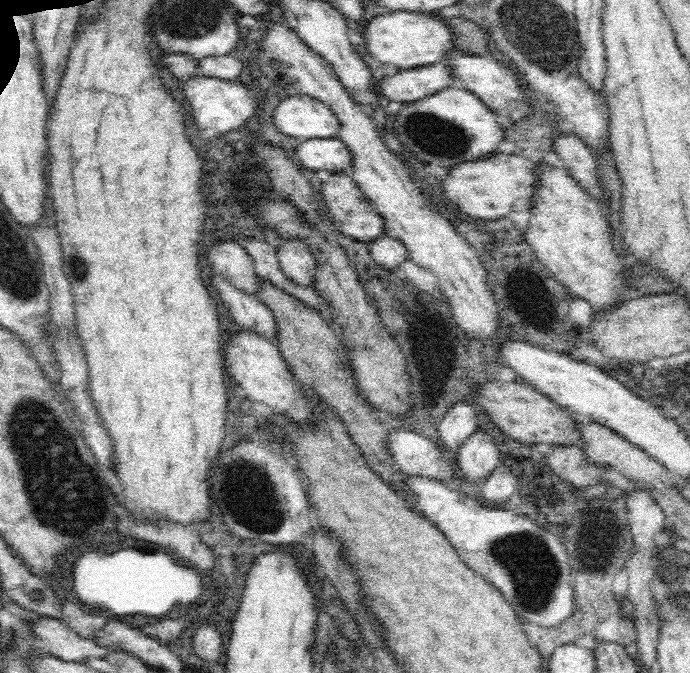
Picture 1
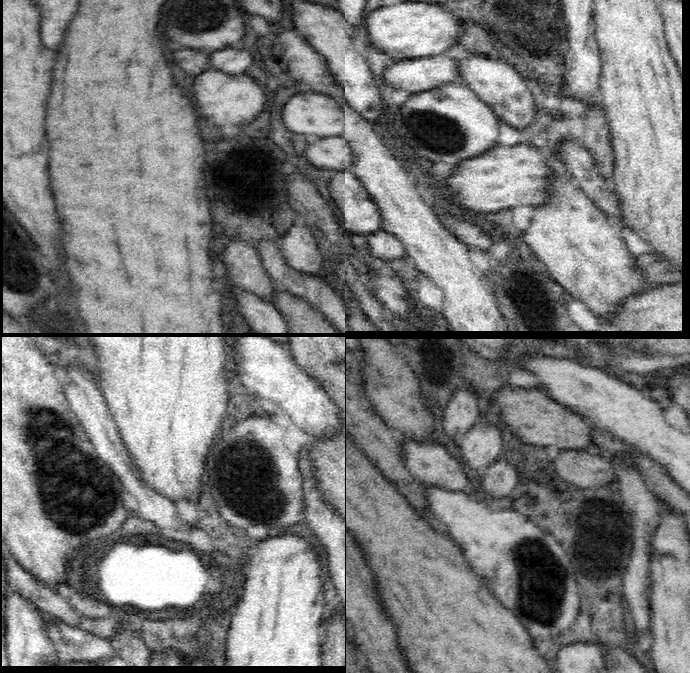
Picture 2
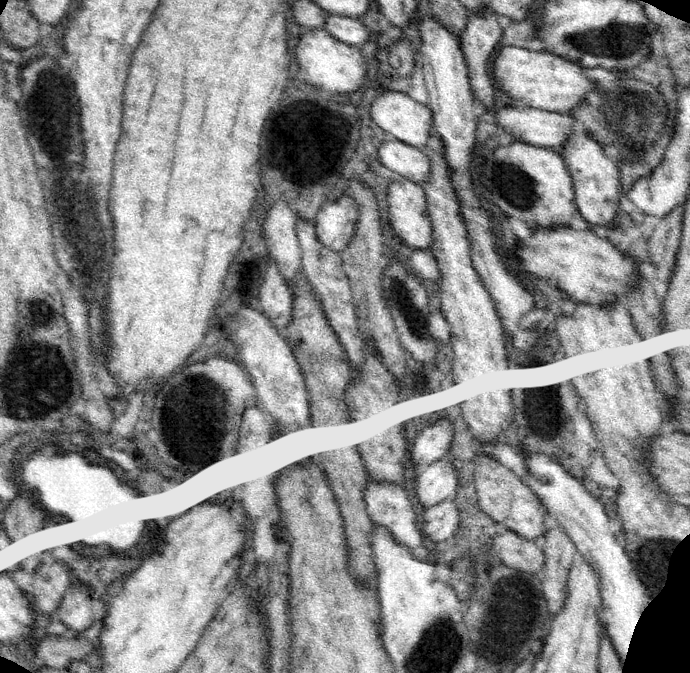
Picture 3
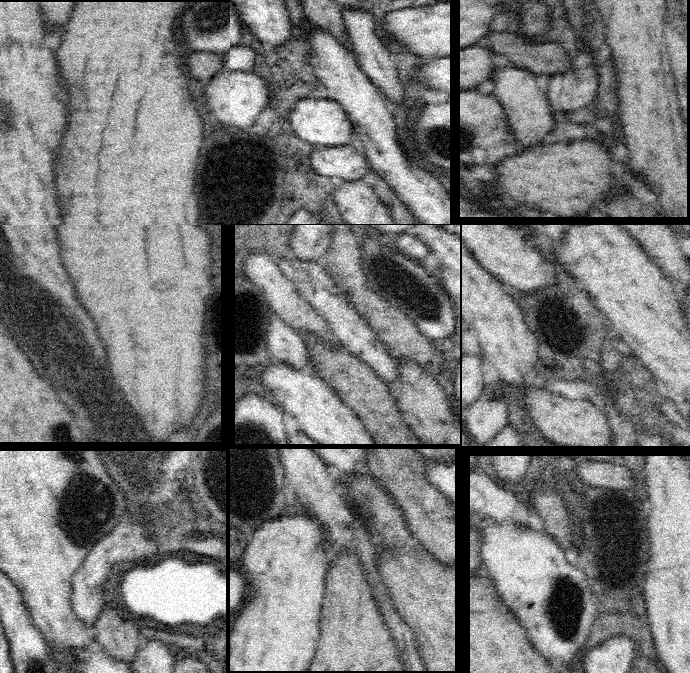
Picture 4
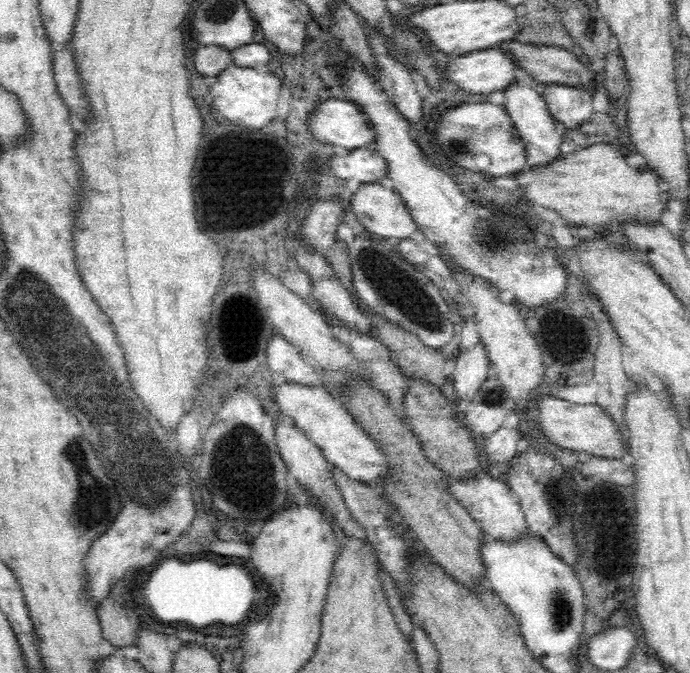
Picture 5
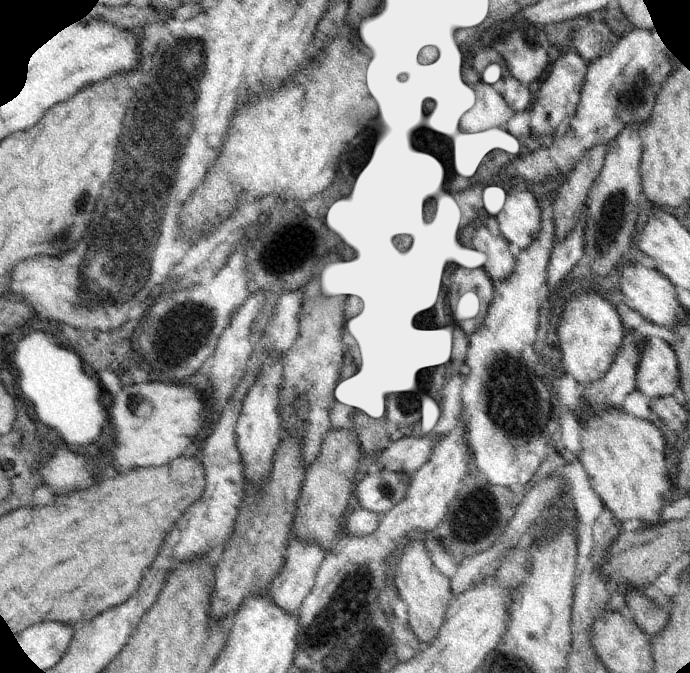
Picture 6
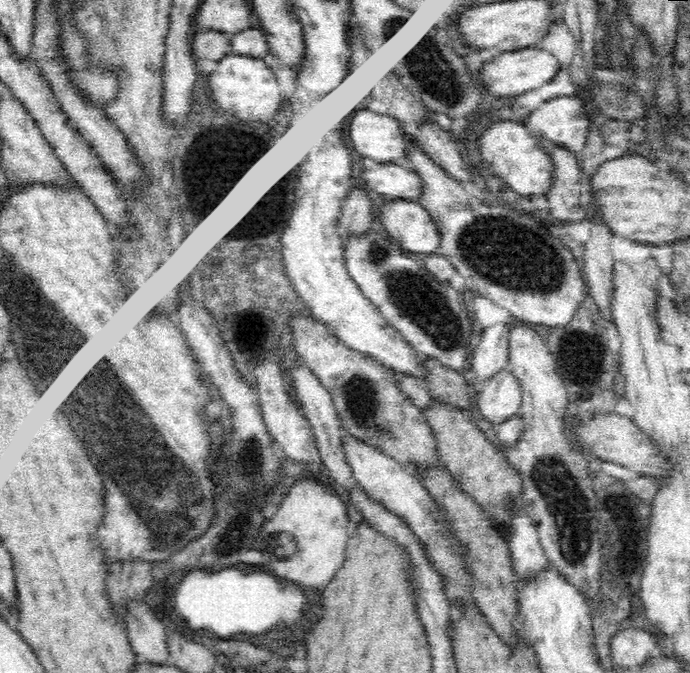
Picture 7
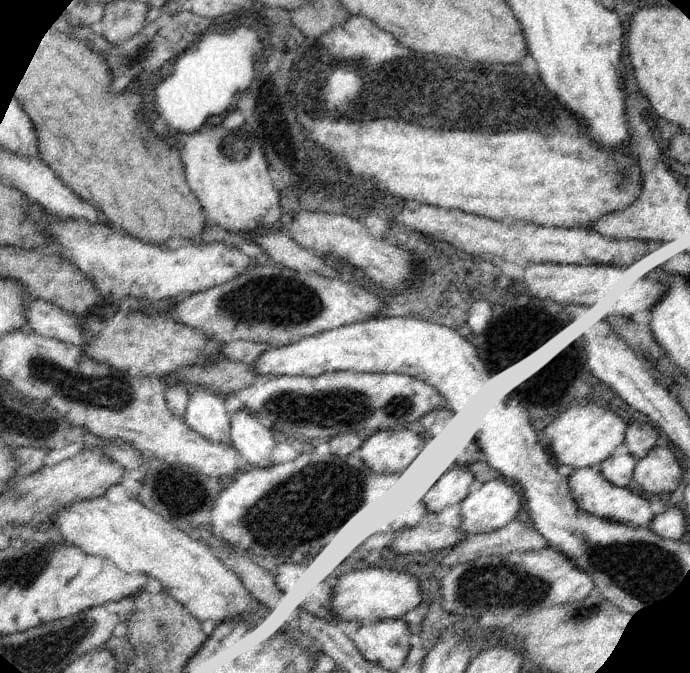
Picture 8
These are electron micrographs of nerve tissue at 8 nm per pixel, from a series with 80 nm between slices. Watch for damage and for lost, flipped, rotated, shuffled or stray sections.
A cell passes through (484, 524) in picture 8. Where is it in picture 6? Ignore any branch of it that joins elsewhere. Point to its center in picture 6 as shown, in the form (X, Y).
(518, 213)

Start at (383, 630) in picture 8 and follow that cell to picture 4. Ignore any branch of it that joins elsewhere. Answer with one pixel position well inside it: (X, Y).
(572, 89)

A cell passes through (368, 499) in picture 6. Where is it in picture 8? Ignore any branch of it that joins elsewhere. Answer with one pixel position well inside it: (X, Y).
(205, 413)

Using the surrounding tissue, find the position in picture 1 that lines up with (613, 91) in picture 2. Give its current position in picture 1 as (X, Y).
(621, 97)

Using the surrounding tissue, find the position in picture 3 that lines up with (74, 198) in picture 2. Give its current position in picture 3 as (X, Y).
(142, 99)

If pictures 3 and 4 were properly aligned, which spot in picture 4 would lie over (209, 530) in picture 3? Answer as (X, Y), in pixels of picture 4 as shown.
(281, 556)

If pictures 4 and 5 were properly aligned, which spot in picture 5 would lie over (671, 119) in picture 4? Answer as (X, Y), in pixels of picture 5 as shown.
(675, 127)

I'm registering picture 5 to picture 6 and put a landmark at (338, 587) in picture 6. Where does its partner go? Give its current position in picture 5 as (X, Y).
(540, 494)

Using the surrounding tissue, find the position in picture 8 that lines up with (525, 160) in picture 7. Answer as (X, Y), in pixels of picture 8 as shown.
(382, 595)

